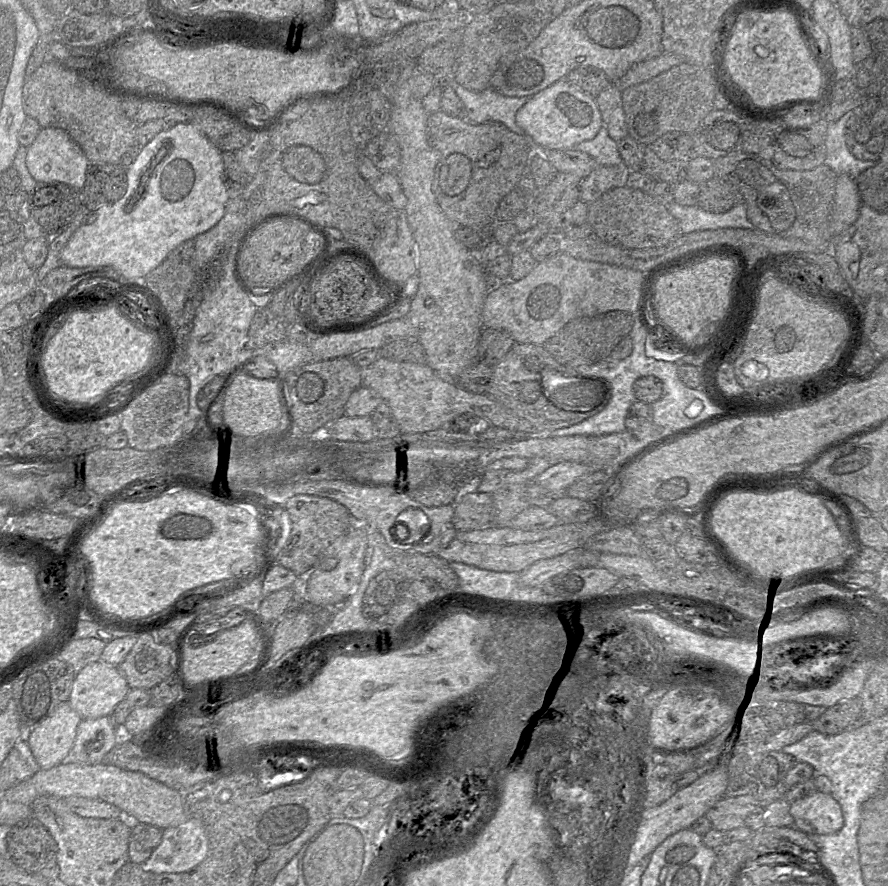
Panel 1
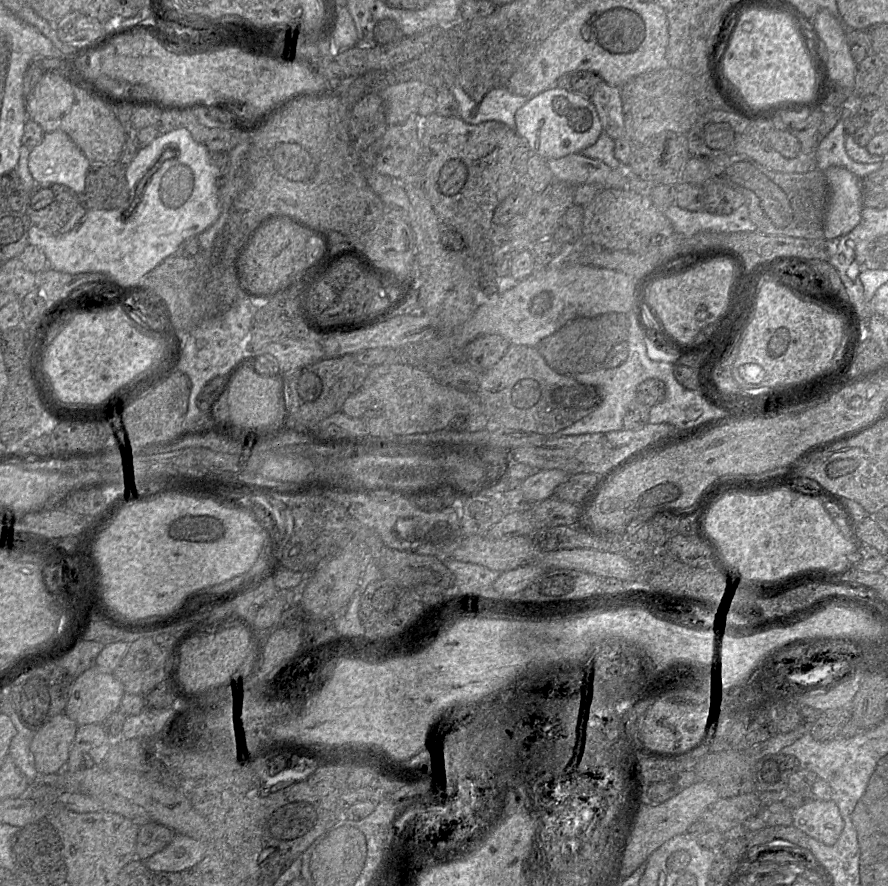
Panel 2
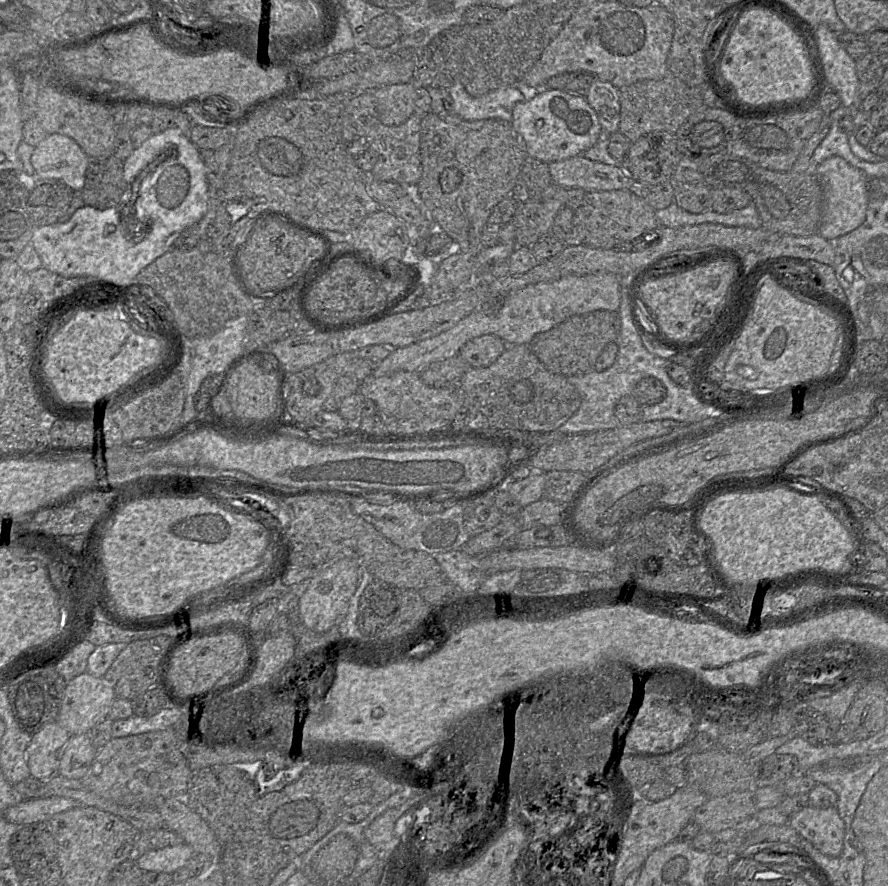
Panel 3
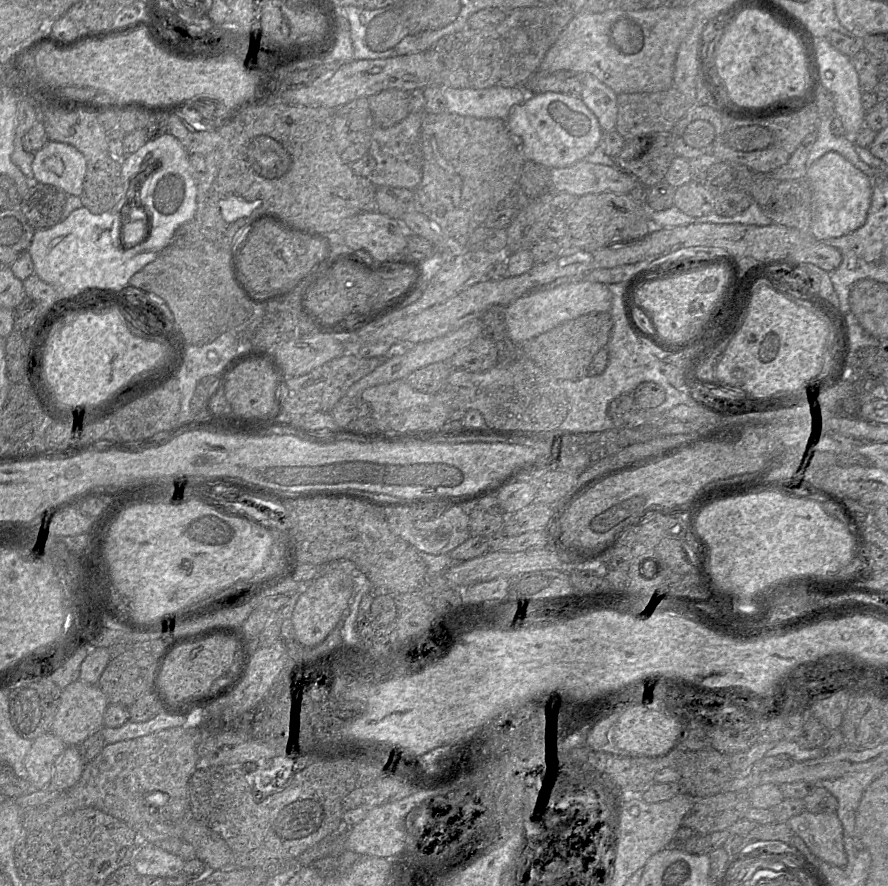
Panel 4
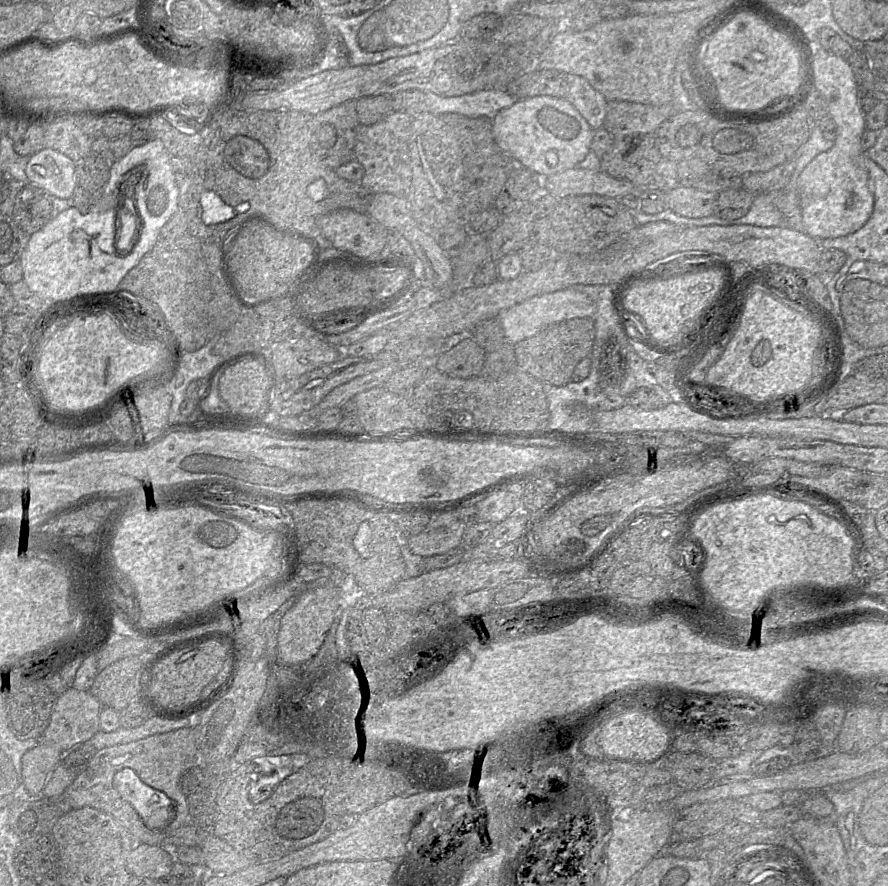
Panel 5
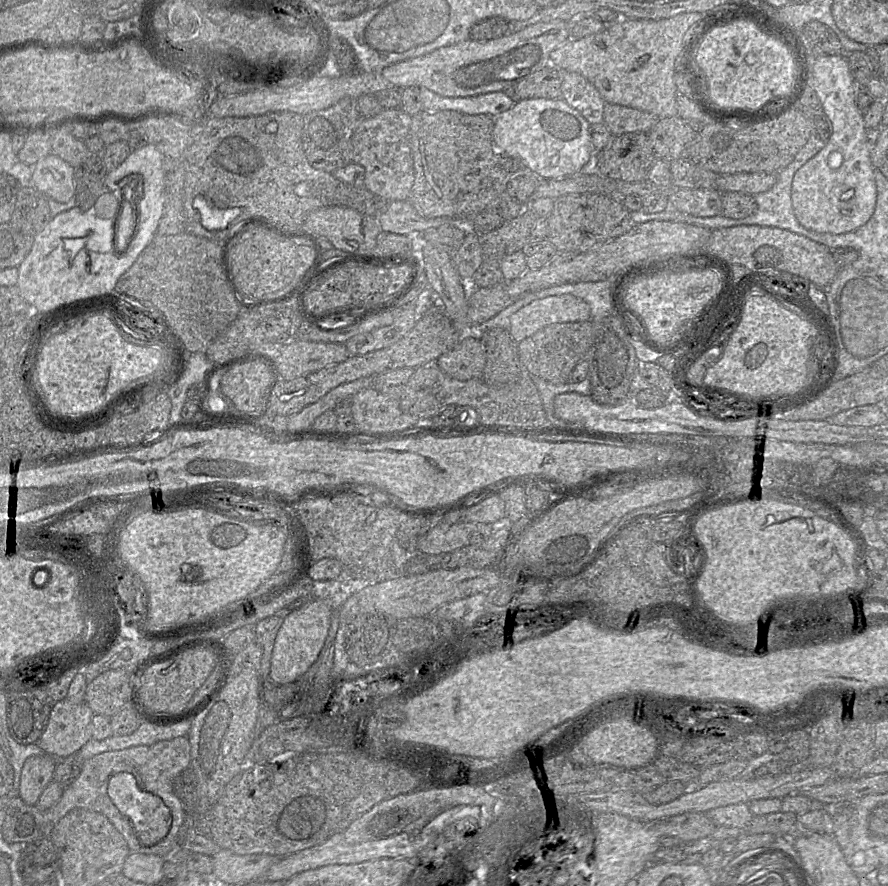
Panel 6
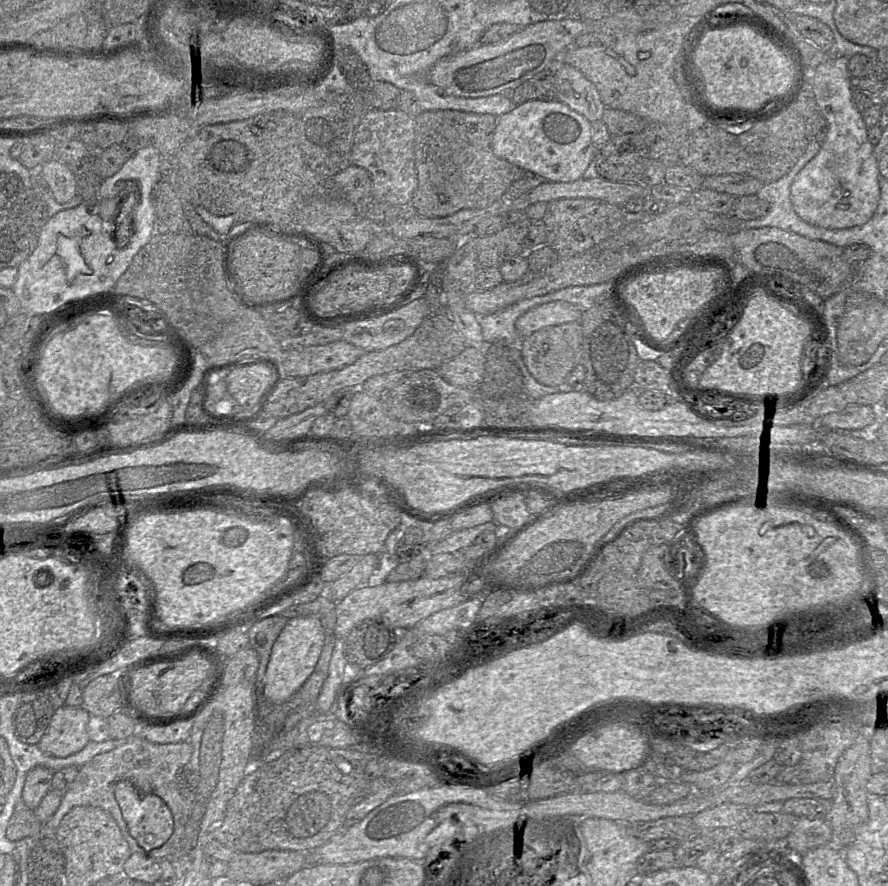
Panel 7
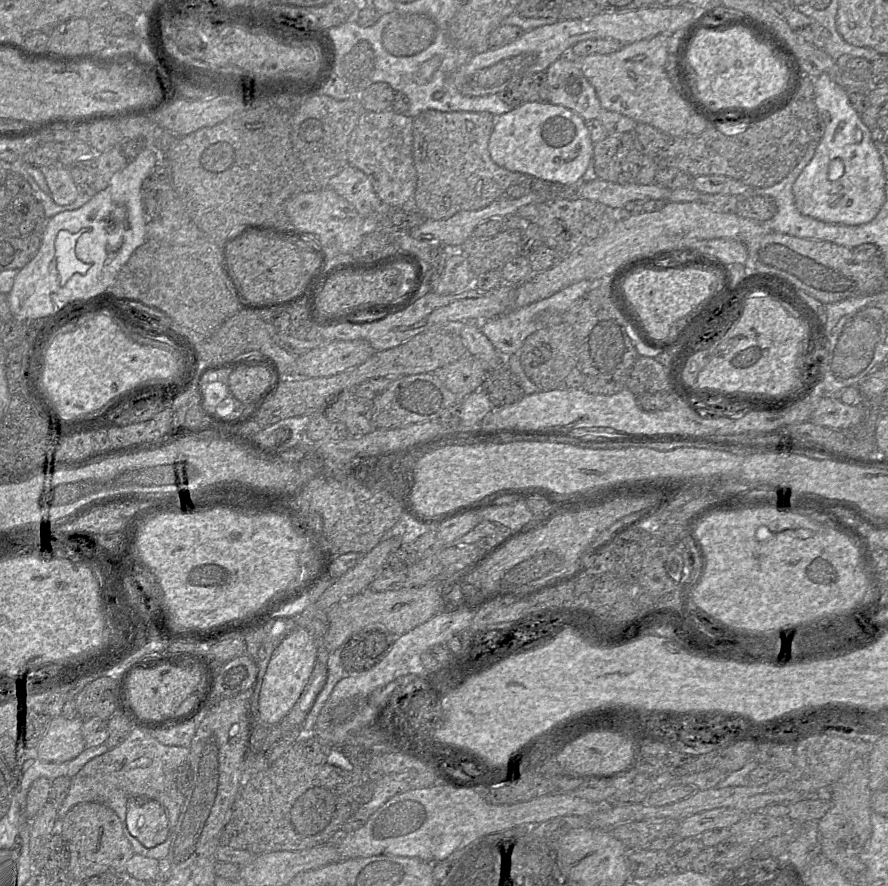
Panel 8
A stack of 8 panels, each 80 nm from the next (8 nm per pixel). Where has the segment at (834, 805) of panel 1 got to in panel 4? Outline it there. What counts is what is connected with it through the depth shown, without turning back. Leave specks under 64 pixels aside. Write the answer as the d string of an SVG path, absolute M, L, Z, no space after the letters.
M804 810L787 823L816 857L831 865L846 866L843 826L836 812L812 813Z

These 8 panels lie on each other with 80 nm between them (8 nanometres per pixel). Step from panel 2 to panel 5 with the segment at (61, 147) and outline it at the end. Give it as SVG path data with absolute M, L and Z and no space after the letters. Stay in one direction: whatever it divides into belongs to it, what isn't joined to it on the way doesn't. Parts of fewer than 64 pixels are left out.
M44 148L29 158L26 174L30 184L58 198L72 197L76 163L67 155Z

